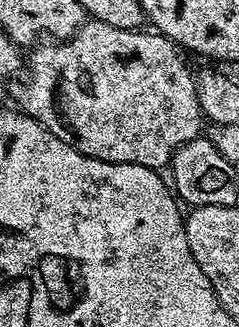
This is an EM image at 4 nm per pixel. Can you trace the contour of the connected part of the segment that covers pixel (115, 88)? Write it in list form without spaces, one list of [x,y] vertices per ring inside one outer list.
[[[88,19],[85,20],[84,26],[74,36],[69,37],[68,40],[59,43],[44,43],[36,47],[41,47],[41,49],[33,48],[31,50],[33,53],[29,57],[27,54],[26,57],[28,82],[25,85],[18,86],[16,89],[16,97],[20,100],[19,108],[27,113],[29,117],[33,117],[38,123],[42,123],[42,127],[46,127],[54,135],[58,135],[58,139],[62,139],[62,143],[70,143],[70,147],[74,147],[82,155],[90,155],[100,162],[134,163],[135,165],[141,165],[147,169],[157,171],[164,166],[171,166],[172,157],[176,154],[176,149],[185,145],[187,141],[193,141],[196,137],[201,136],[202,133],[202,129],[200,129],[202,114],[200,111],[200,99],[196,94],[194,69],[191,69],[184,62],[185,54],[176,42],[170,40],[169,37],[164,36],[159,31],[151,31],[152,33],[144,32],[110,27],[110,23]]]

